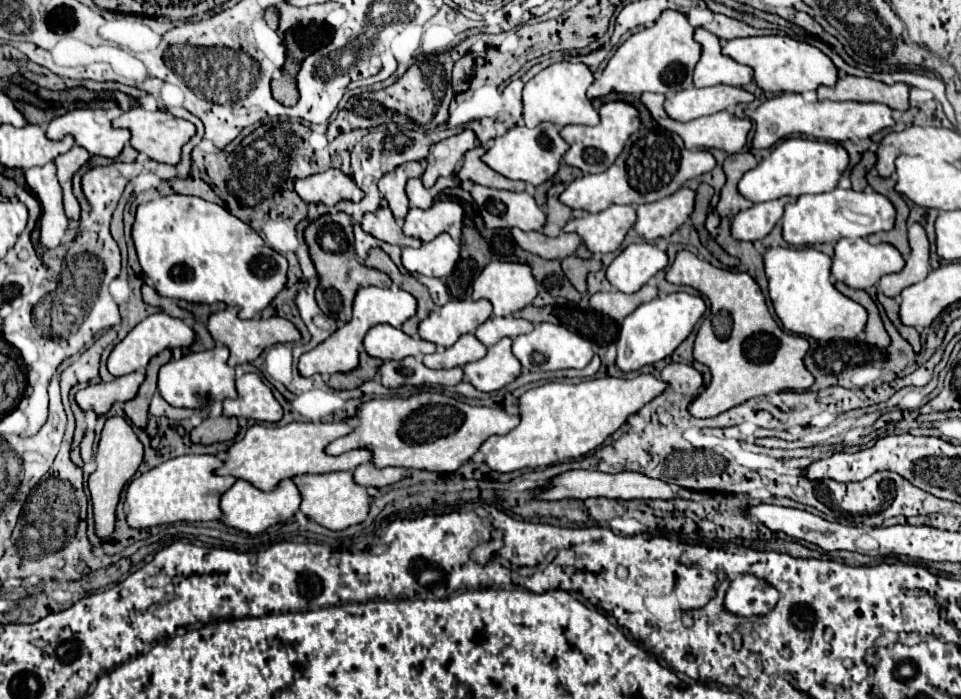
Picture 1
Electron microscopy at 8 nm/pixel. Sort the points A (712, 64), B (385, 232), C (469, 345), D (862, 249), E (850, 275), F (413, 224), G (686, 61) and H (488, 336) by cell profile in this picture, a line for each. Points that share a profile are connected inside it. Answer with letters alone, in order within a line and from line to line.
A
B
C
D E
F
G
H

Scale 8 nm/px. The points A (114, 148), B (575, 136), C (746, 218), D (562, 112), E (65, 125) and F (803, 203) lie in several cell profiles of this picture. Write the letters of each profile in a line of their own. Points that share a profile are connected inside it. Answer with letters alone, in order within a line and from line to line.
A E
B
C
D
F

